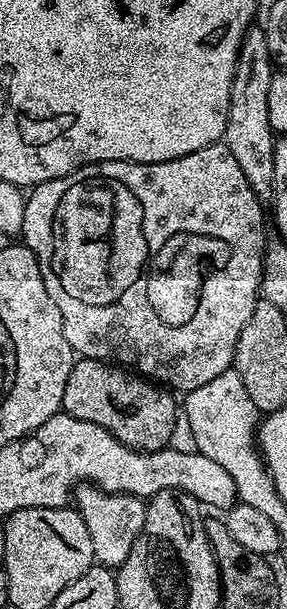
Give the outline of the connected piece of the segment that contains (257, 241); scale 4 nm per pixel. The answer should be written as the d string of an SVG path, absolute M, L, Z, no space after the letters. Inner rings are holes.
M220 141L211 144L207 148L199 148L199 152L179 156L175 160L163 160L162 162L92 162L89 166L80 166L78 170L71 172L65 178L47 180L43 184L34 186L28 191L25 200L23 228L21 229L20 237L23 239L24 245L28 246L29 251L35 256L35 260L39 264L39 272L43 276L43 284L47 288L48 294L51 295L51 300L55 300L55 308L59 308L59 316L63 316L63 336L67 336L67 344L71 344L74 355L82 358L98 358L101 362L128 368L146 379L160 384L162 387L172 388L174 391L188 392L199 388L203 384L208 384L210 380L215 380L215 376L219 376L224 370L232 367L239 332L243 332L247 320L251 320L251 312L255 312L255 304L261 288L261 269L265 259L265 240L267 237L267 231L265 231L267 216L266 213L264 216L261 210L263 210L263 204L258 200L257 194L251 188L251 184L247 184L247 176L243 176L243 172L239 169L239 160L235 160L235 156L231 156L231 152L225 146L224 141Z

